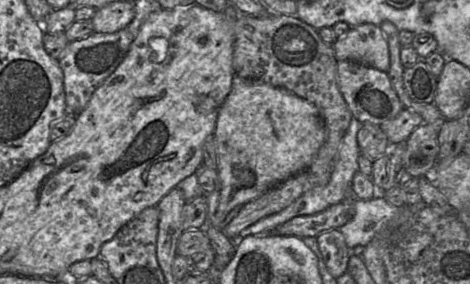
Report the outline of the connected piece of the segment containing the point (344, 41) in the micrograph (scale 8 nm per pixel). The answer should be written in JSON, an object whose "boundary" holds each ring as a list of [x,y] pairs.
{"boundary":[[[363,23],[351,27],[348,33],[336,38],[333,48],[338,61],[356,61],[386,73],[389,70],[388,41],[378,25]]]}

